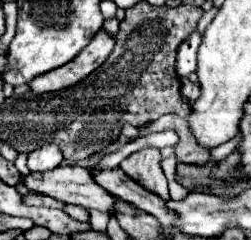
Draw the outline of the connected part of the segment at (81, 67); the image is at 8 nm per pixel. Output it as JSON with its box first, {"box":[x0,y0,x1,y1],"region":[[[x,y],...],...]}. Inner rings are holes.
{"box":[30,29,114,93],"region":[[[100,29],[92,37],[90,45],[86,45],[86,49],[82,49],[82,53],[74,57],[74,61],[50,73],[44,73],[42,77],[36,77],[34,81],[30,81],[30,87],[34,93],[48,93],[72,87],[78,81],[86,79],[94,69],[98,69],[108,59],[112,49],[114,49],[114,37],[108,35],[104,29]]]}

